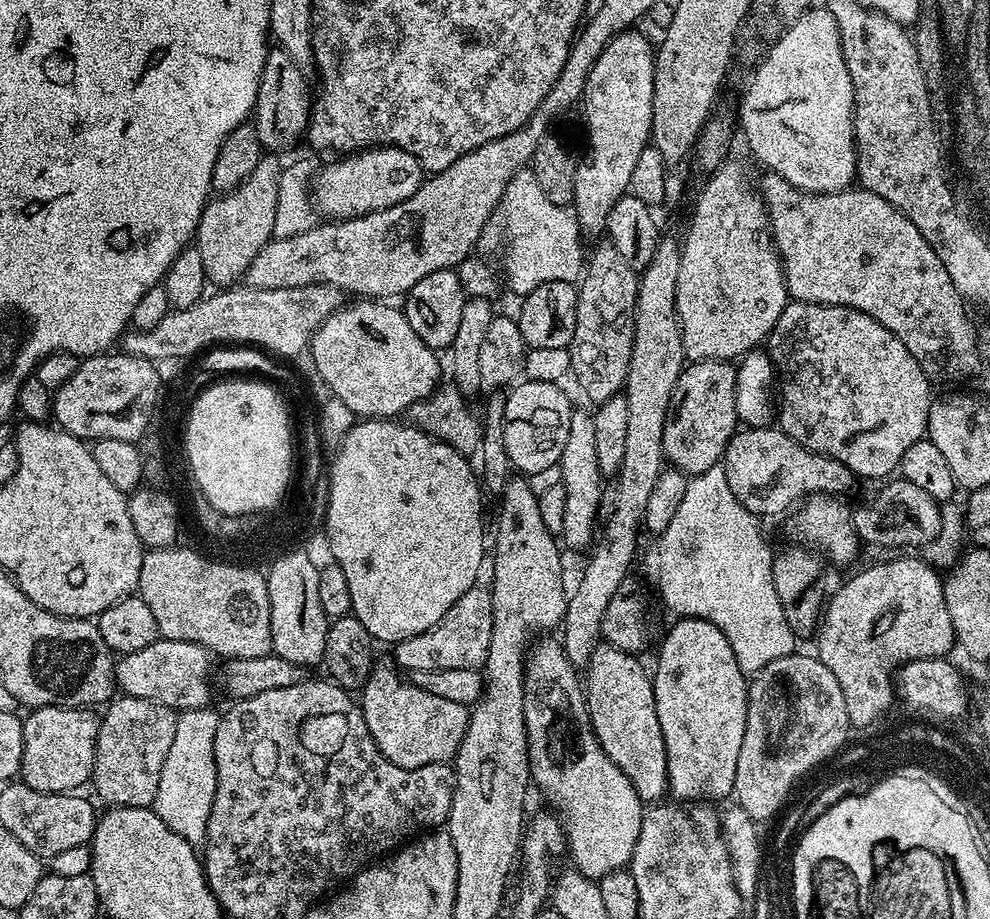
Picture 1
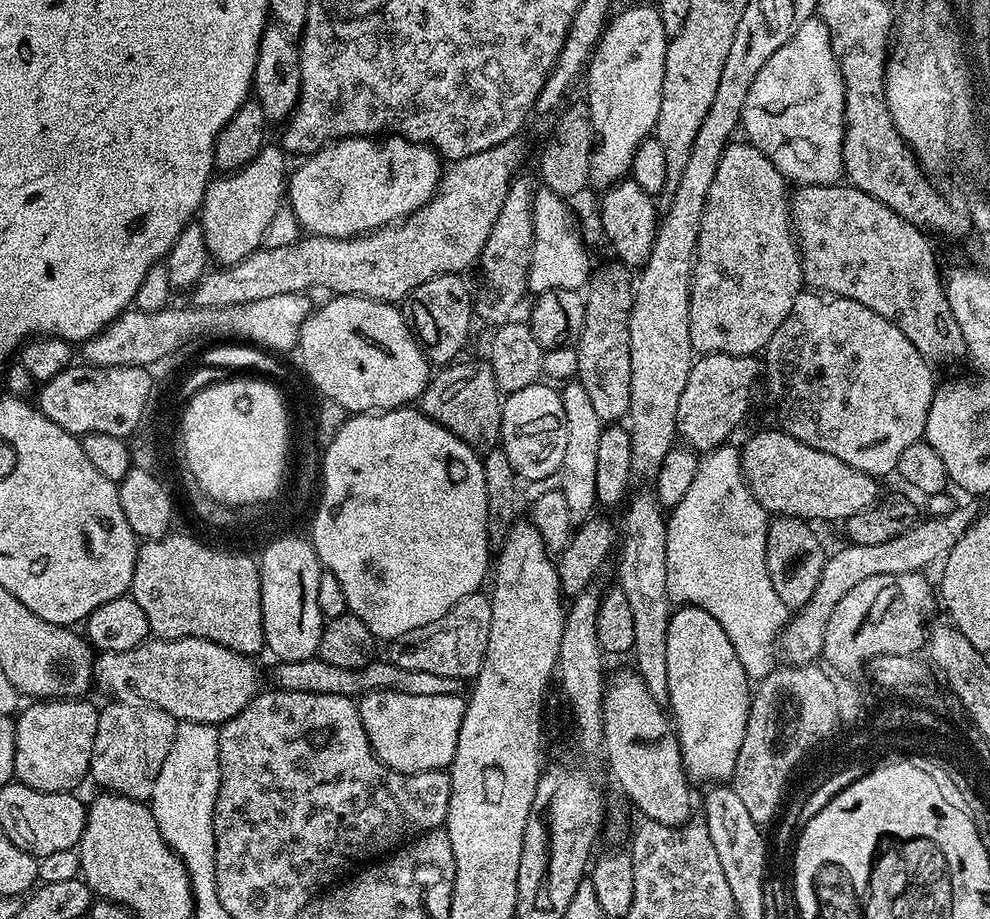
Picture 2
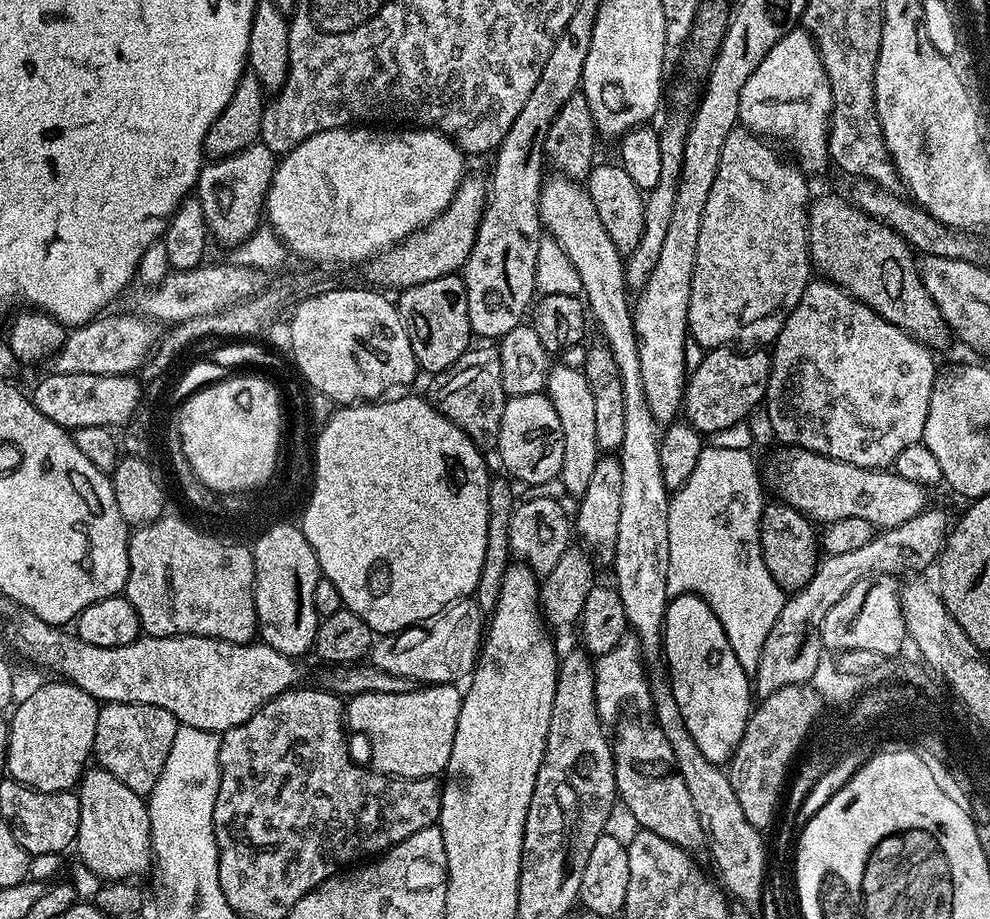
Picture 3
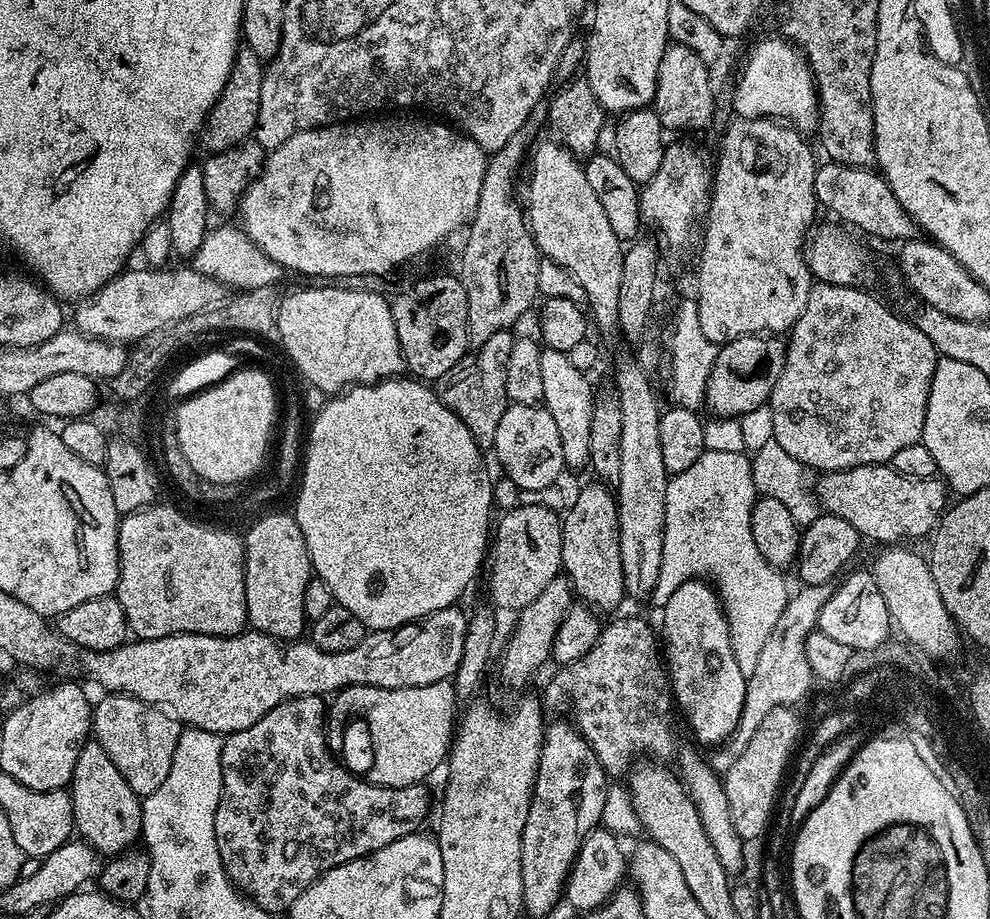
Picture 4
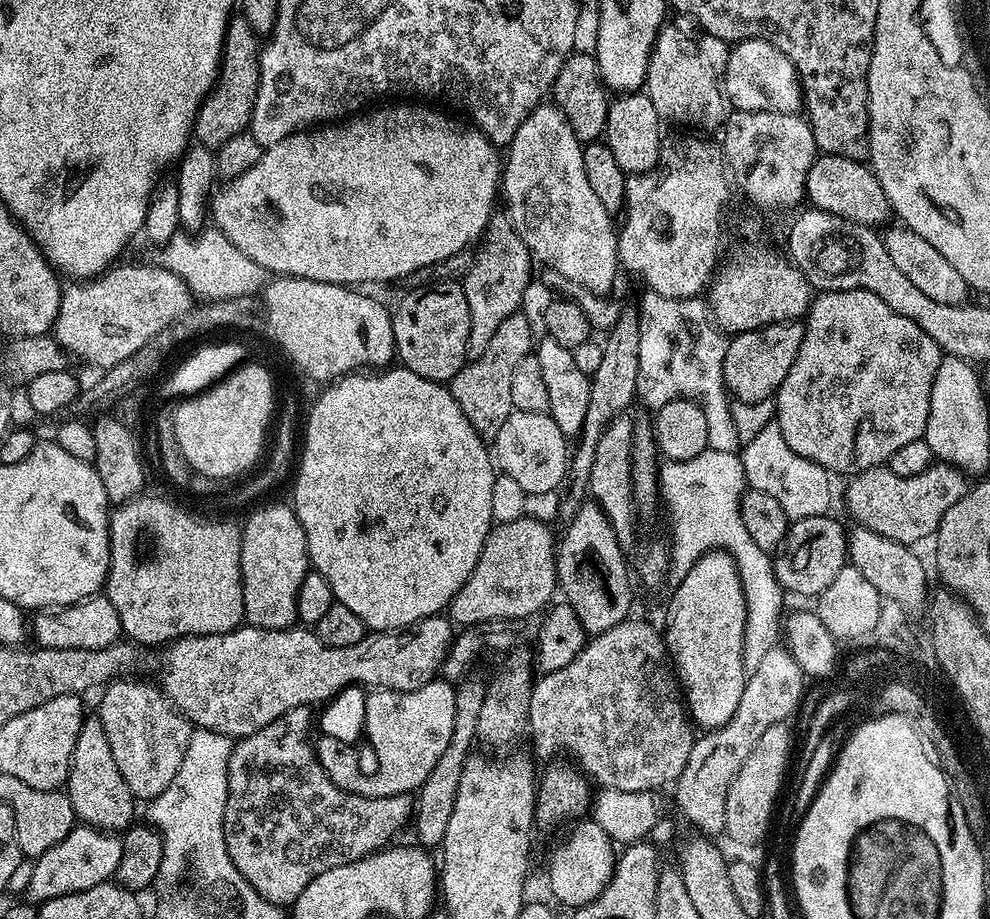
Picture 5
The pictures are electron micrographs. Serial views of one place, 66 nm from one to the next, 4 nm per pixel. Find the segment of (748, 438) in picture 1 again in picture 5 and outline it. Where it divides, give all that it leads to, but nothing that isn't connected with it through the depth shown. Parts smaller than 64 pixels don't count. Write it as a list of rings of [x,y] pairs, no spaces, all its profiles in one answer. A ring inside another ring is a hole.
[[[933,462],[922,474],[914,474],[914,478],[898,478],[887,466],[881,466],[855,473],[847,484],[848,512],[859,527],[874,530],[882,538],[895,538],[916,546],[927,536],[935,537],[942,518],[946,518],[946,510],[968,491],[970,480],[953,464]]]

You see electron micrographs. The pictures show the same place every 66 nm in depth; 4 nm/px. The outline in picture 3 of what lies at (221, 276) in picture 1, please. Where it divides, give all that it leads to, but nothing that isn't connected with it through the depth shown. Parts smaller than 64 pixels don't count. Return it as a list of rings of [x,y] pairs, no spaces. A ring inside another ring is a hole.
[[[259,142],[246,146],[246,150],[233,156],[205,163],[196,179],[195,191],[208,223],[208,231],[215,239],[217,236],[222,243],[237,246],[261,227],[266,212],[264,200],[277,163],[277,153]]]

